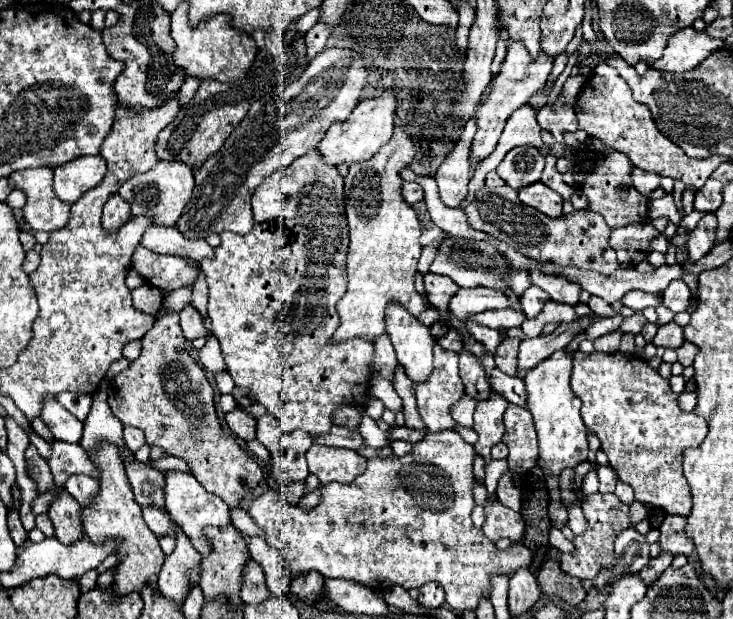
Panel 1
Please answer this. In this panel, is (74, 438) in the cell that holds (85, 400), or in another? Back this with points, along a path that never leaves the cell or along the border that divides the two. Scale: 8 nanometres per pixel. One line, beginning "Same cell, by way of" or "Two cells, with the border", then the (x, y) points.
Two cells, with the border (55, 396), (57, 403), (63, 405), (63, 407), (66, 408), (68, 412), (71, 412), (74, 416), (76, 416), (78, 420), (81, 420), (83, 423)

